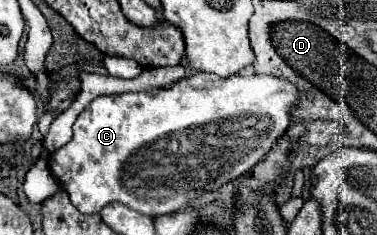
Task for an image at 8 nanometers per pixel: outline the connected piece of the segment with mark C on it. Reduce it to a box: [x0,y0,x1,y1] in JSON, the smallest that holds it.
[50,72,298,218]

